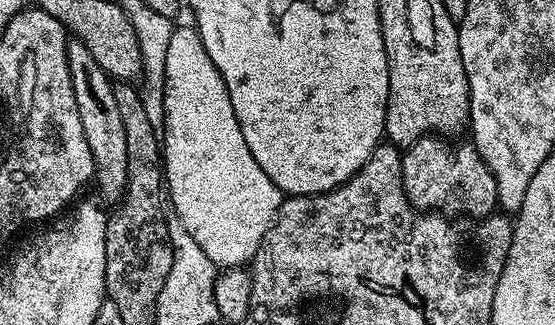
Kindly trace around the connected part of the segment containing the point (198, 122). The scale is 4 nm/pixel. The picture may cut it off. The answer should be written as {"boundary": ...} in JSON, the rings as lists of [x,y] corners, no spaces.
{"boundary":[[[179,25],[172,32],[164,76],[164,124],[160,145],[164,186],[168,191],[173,217],[184,224],[188,236],[200,244],[204,256],[208,256],[214,266],[245,267],[253,259],[268,228],[274,223],[284,201],[283,192],[276,188],[276,184],[272,184],[272,180],[268,180],[264,168],[256,164],[256,156],[248,152],[248,144],[244,144],[244,132],[240,132],[240,124],[236,124],[236,112],[232,112],[232,100],[228,100],[228,88],[224,88],[224,80],[220,72],[216,72],[216,64],[212,64],[212,56],[208,56],[204,40],[200,40],[193,25]]]}

